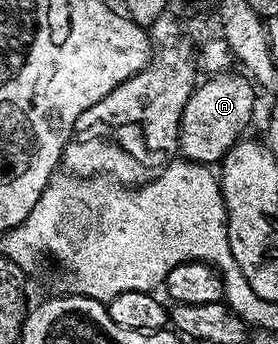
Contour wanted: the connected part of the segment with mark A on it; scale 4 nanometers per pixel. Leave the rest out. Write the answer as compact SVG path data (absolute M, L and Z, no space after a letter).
M228 70L223 74L207 77L204 80L206 82L201 81L188 98L180 121L178 139L179 153L187 161L207 166L213 165L212 162L219 163L230 147L246 132L244 130L254 112L256 88L247 75L232 73Z

